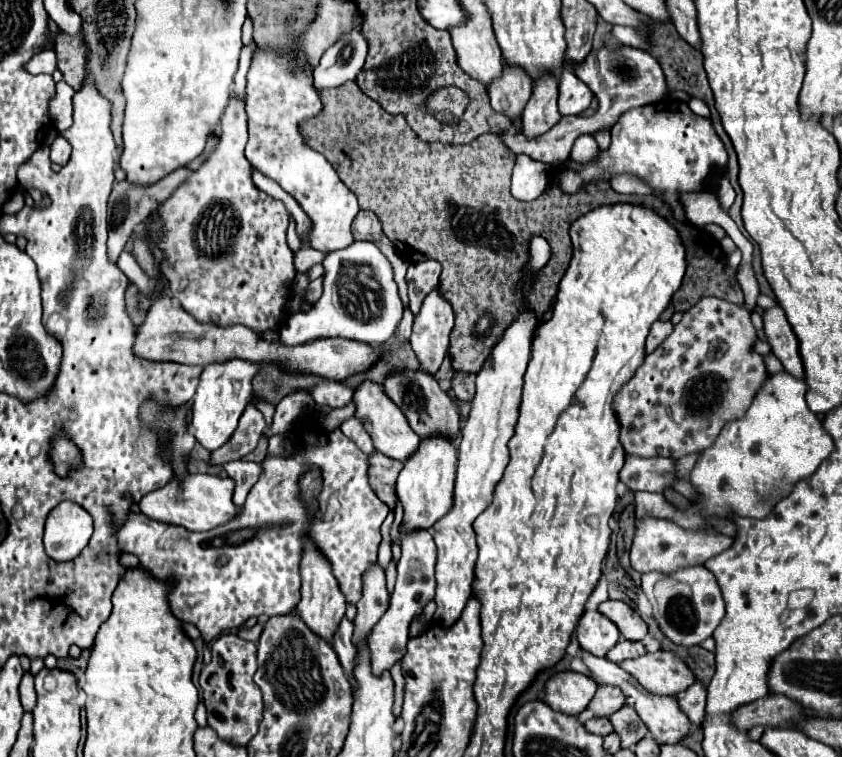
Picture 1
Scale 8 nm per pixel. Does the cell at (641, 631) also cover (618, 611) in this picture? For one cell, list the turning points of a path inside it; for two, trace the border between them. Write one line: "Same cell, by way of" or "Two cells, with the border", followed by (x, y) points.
Same cell, by way of (626, 623)

